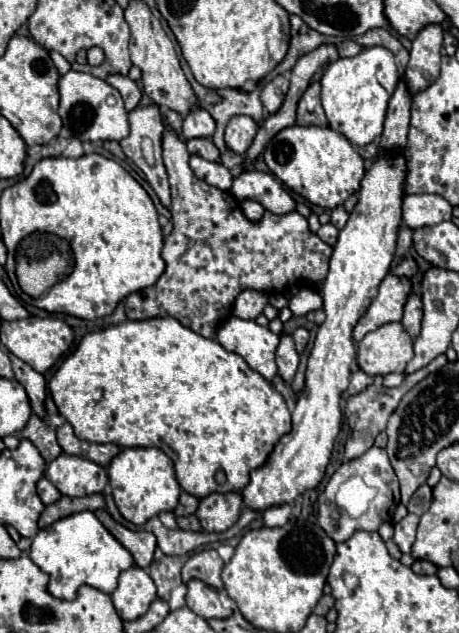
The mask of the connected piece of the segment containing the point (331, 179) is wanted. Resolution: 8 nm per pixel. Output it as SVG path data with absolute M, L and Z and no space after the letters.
M289 126L275 134L263 150L263 160L267 168L293 192L301 194L305 200L319 208L337 208L351 194L359 190L361 178L365 174L363 158L349 144L343 134L331 128L319 126Z

